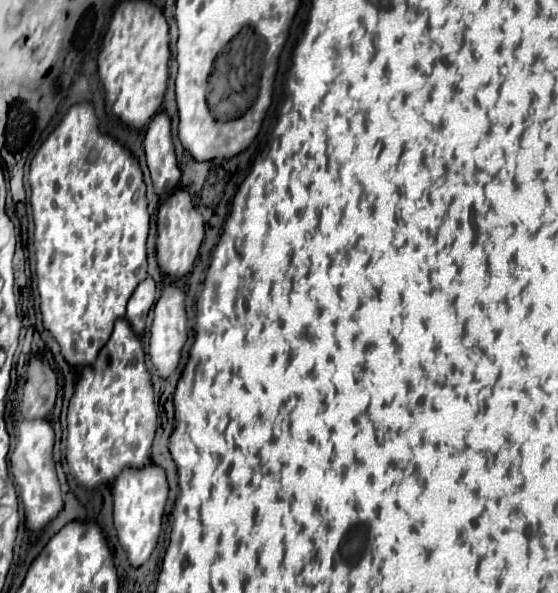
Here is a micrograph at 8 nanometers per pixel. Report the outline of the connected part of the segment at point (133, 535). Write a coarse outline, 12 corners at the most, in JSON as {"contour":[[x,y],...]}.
{"contour":[[124,468],[114,526],[130,564],[150,558],[168,500],[164,468]]}

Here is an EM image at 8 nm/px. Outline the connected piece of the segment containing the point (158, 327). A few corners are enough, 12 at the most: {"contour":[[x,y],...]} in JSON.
{"contour":[[162,288],[150,328],[150,360],[166,378],[186,342],[184,290]]}

